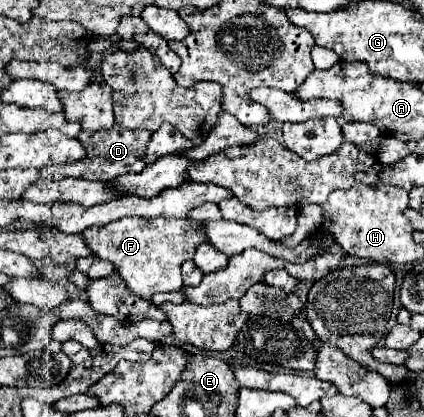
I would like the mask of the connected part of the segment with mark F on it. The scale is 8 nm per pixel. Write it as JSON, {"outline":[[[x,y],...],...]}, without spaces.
{"outline":[[[123,217],[111,221],[103,227],[91,227],[83,232],[86,243],[93,255],[107,259],[115,265],[121,279],[127,287],[141,299],[151,299],[159,291],[177,291],[183,287],[181,265],[187,259],[193,259],[197,245],[209,241],[201,229],[201,221],[195,219],[141,219],[141,217]]]}

